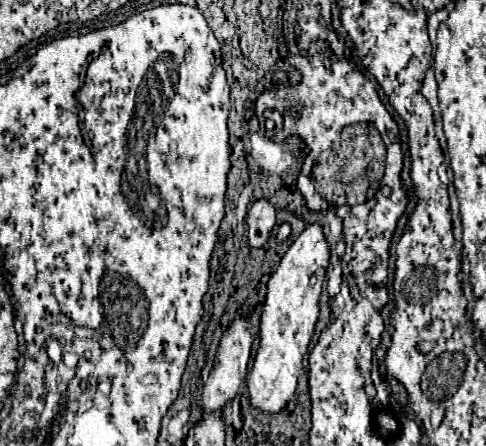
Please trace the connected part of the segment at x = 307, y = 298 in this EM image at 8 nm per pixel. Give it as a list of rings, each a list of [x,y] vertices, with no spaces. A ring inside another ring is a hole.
[[[308,224],[304,232],[290,244],[288,252],[284,254],[278,270],[272,274],[268,280],[268,294],[262,310],[262,322],[260,322],[260,348],[254,358],[252,372],[246,378],[248,392],[250,392],[250,404],[264,410],[264,412],[280,412],[294,396],[296,392],[296,380],[302,370],[302,360],[304,354],[308,352],[308,344],[314,336],[314,326],[320,316],[320,292],[322,292],[322,282],[326,276],[326,268],[330,262],[330,248],[324,238],[322,226],[320,224]]]

